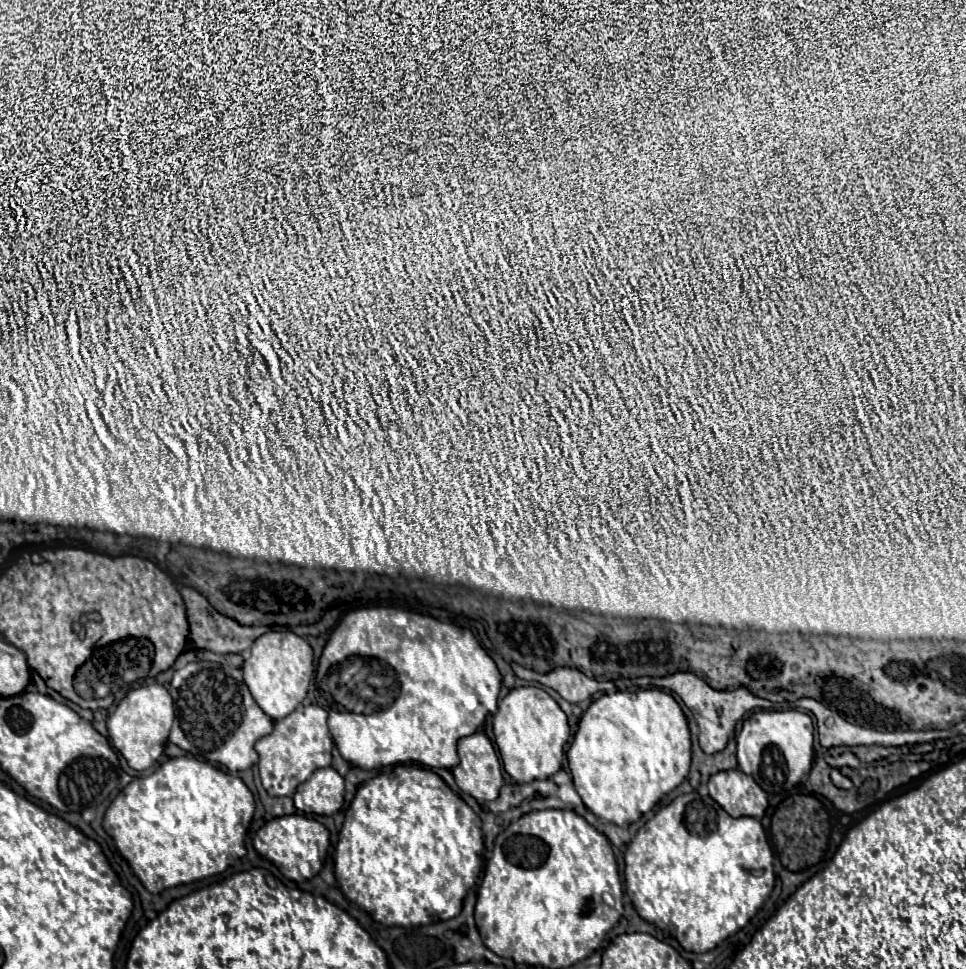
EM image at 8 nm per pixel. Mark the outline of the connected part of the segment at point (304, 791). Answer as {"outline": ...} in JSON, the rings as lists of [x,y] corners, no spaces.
{"outline":[[[334,768],[316,770],[294,794],[294,806],[304,814],[336,814],[344,804],[344,778]]]}

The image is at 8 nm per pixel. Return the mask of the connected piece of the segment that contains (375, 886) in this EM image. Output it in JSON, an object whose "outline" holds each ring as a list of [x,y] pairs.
{"outline":[[[398,764],[358,786],[338,836],[334,872],[344,896],[364,908],[380,924],[422,926],[450,920],[462,910],[466,892],[476,884],[483,869],[483,851],[480,818],[474,810],[432,770]]]}

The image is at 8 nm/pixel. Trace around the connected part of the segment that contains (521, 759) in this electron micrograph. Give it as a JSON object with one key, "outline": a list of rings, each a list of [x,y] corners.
{"outline":[[[536,686],[514,688],[498,704],[494,716],[494,736],[500,750],[504,770],[516,784],[530,784],[554,776],[562,768],[564,746],[570,738],[568,718],[556,700]]]}

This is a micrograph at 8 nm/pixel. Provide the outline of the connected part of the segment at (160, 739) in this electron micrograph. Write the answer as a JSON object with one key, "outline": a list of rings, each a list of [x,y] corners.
{"outline":[[[142,684],[130,690],[108,718],[108,734],[114,748],[128,760],[134,770],[148,770],[164,752],[174,722],[174,702],[168,690],[158,684]]]}

